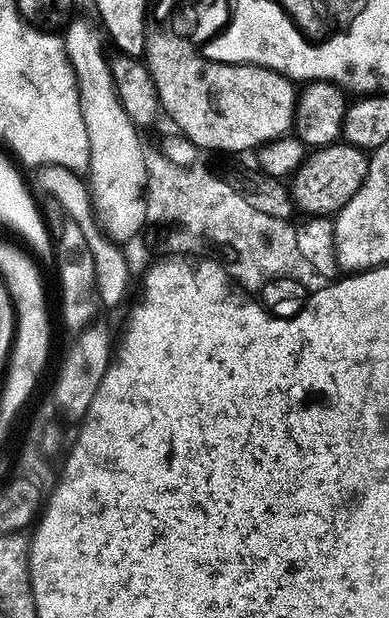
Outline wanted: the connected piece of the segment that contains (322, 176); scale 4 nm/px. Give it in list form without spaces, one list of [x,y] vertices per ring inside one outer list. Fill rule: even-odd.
[[[344,142],[329,144],[326,148],[319,148],[308,153],[304,163],[291,177],[291,191],[293,199],[298,205],[306,204],[313,214],[336,214],[342,206],[351,202],[351,198],[363,186],[369,173],[369,156],[362,149]]]

